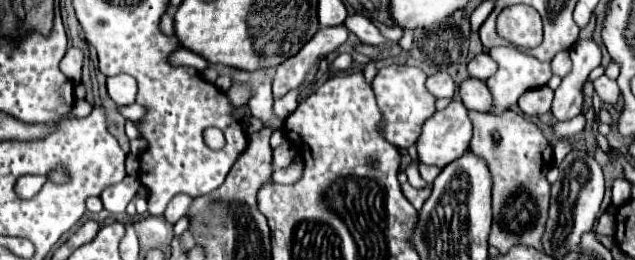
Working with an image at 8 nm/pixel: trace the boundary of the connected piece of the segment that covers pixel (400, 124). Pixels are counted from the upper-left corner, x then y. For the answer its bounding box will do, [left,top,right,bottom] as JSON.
[372,65,436,149]

